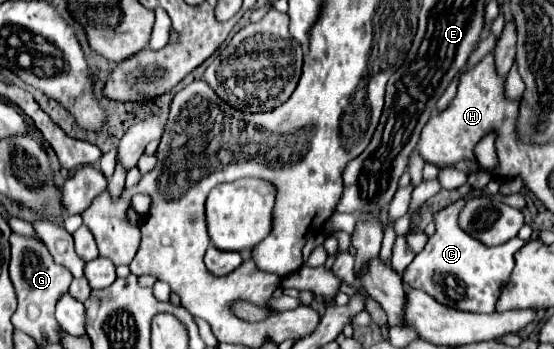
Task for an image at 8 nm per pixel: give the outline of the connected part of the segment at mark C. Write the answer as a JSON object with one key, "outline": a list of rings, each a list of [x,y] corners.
{"outline":[[[456,201],[438,213],[434,213],[436,233],[428,239],[426,247],[414,257],[414,261],[404,271],[402,279],[414,287],[422,289],[432,295],[438,303],[460,309],[460,311],[474,311],[474,313],[492,313],[504,283],[508,283],[510,273],[514,269],[514,253],[526,245],[518,237],[496,245],[484,247],[480,241],[472,239],[458,227],[458,213],[464,201]]]}

